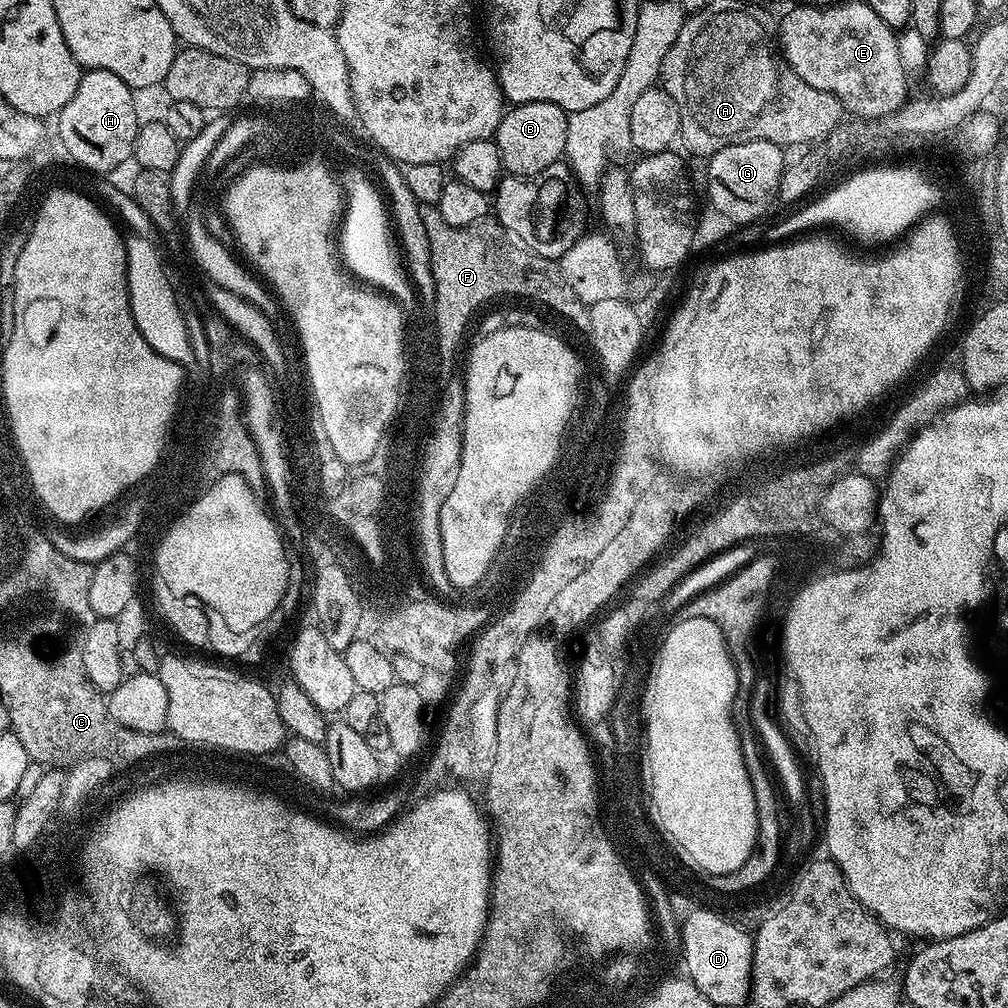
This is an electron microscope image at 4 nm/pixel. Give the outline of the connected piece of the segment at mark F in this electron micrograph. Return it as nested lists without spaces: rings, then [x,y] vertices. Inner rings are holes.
[[[421,204],[420,205],[420,213],[422,214],[422,226],[426,226],[426,239],[429,242],[429,254],[430,254],[430,266],[432,267],[433,278],[434,278],[434,298],[435,303],[438,306],[438,326],[446,326],[446,336],[444,336],[444,340],[452,340],[456,334],[465,335],[467,331],[467,324],[475,312],[476,307],[479,304],[484,304],[487,300],[492,300],[495,296],[516,296],[512,298],[523,298],[528,302],[535,302],[538,304],[545,304],[546,306],[555,306],[558,310],[564,310],[564,314],[568,314],[570,318],[574,318],[584,330],[590,330],[591,327],[591,319],[590,319],[590,306],[586,305],[582,302],[582,298],[578,298],[578,294],[574,294],[574,290],[570,290],[570,286],[566,286],[566,282],[562,278],[562,274],[560,273],[559,263],[555,260],[547,260],[546,258],[542,258],[538,253],[531,252],[530,249],[524,247],[523,244],[517,242],[513,237],[508,235],[508,231],[503,228],[495,218],[485,218],[483,220],[479,220],[478,222],[474,222],[470,226],[462,226],[461,228],[455,228],[454,226],[450,226],[450,222],[446,222],[446,218],[442,218],[442,214],[438,211],[435,204]]]

